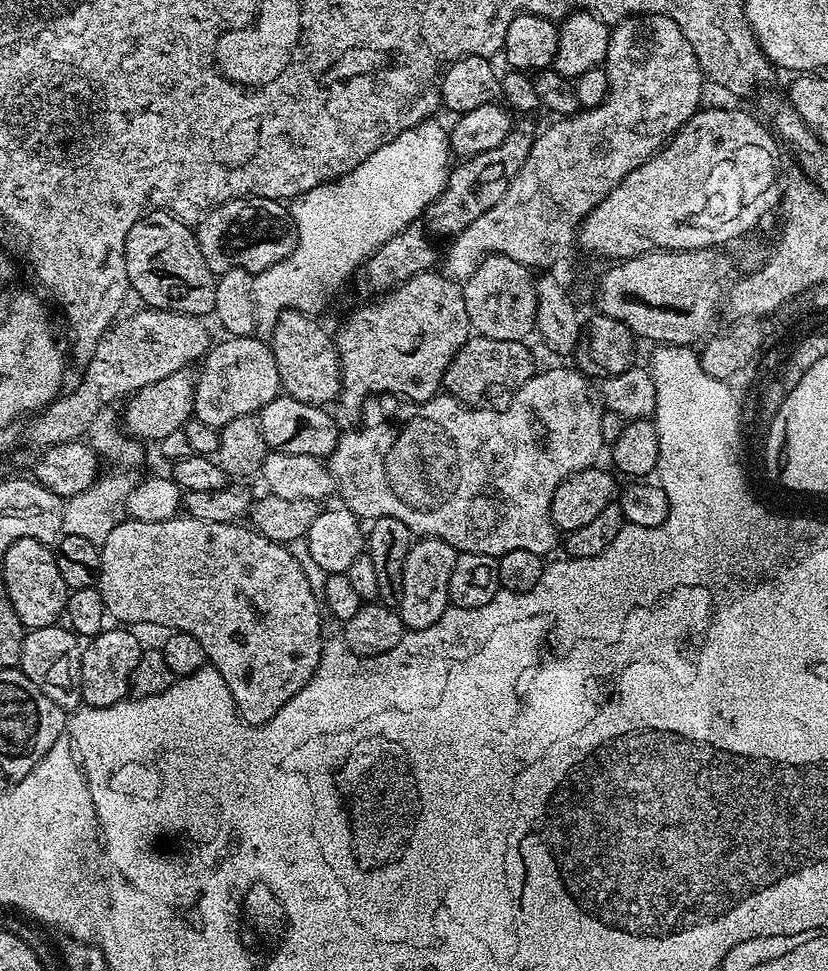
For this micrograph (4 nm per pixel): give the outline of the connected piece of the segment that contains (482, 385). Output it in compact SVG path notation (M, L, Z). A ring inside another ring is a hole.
M479 334L469 335L467 342L450 362L444 375L443 387L457 398L472 398L468 396L480 396L491 388L512 390L525 384L538 371L536 360L526 345L524 340L495 340Z

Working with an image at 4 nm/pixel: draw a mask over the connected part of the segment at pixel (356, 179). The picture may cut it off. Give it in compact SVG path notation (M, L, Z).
M432 123L415 124L410 130L398 134L374 150L374 154L367 156L339 180L319 184L314 190L304 192L291 201L290 223L294 229L296 245L284 260L272 263L265 272L255 273L252 282L252 303L259 331L271 333L278 314L288 308L308 312L312 307L312 296L324 296L331 301L335 292L343 286L344 279L356 267L359 269L376 249L398 235L408 224L421 219L427 207L443 194L450 171L450 136L442 125Z

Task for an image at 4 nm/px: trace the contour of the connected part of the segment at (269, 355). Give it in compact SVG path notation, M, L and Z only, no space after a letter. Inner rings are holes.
M255 335L228 336L221 344L213 343L209 347L202 363L198 368L196 393L194 394L194 406L192 407L195 419L198 419L208 427L214 429L225 428L234 418L252 416L258 414L270 402L274 402L276 396L281 395L280 379L278 378L278 362L274 362L274 354L271 348L263 340L255 340Z

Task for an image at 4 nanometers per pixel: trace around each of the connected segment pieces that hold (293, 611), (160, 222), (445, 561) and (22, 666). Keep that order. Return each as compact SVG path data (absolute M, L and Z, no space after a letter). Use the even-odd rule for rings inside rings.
M187 514L177 515L176 519L166 522L142 522L141 520L125 518L114 526L114 530L110 530L110 534L104 539L103 545L99 549L98 587L102 594L102 602L108 608L108 615L113 621L123 622L128 626L134 626L138 622L154 622L166 626L169 630L189 632L199 642L207 663L216 668L218 674L226 682L226 686L230 686L230 694L234 698L240 719L246 721L247 724L268 724L276 717L278 710L282 710L282 706L286 706L286 702L290 702L300 690L308 685L313 671L320 665L322 651L320 612L322 616L322 608L319 603L317 603L318 605L312 604L314 593L310 582L304 580L302 566L298 566L294 562L294 558L288 555L287 547L261 536L251 527L240 527L244 526L239 523L202 522Z
M153 210L134 222L126 234L124 261L129 289L137 292L149 309L201 318L215 313L216 276L202 258L195 231L172 213Z
M420 538L413 543L402 566L402 598L398 605L400 621L407 631L417 632L434 626L450 607L448 587L457 555L456 549L435 538Z
M54 623L45 628L34 628L25 631L18 667L42 694L46 694L46 698L50 698L50 702L65 710L75 710L82 704L81 651L81 637L67 626Z

